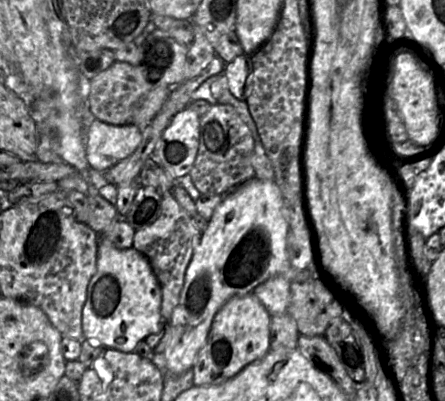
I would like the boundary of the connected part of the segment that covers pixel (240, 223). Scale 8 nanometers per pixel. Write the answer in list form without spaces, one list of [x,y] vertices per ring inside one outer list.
[[[253,178],[215,208],[194,248],[179,301],[163,327],[164,336],[154,350],[152,362],[163,375],[180,376],[192,368],[214,317],[230,298],[252,293],[259,284],[292,268],[287,251],[290,227],[283,206],[275,181]]]

